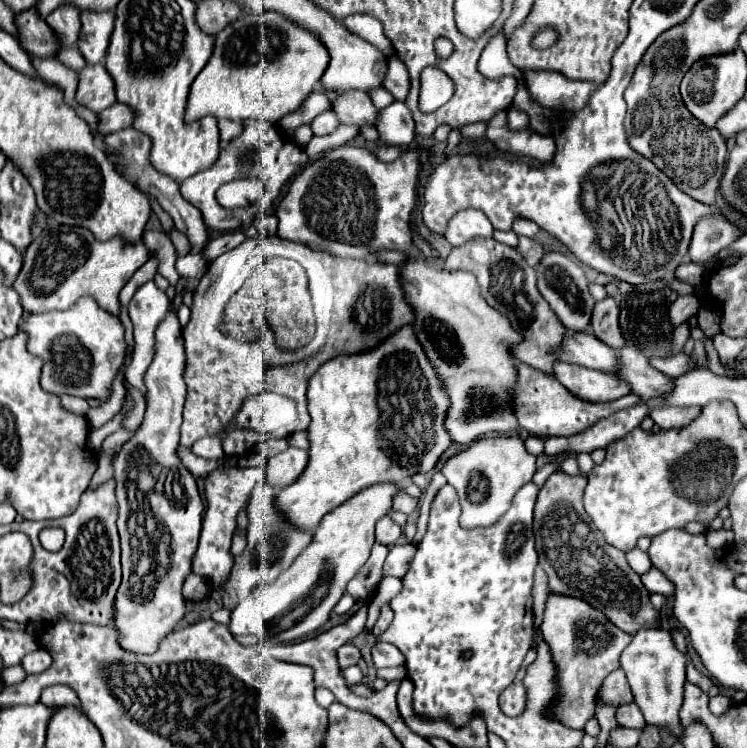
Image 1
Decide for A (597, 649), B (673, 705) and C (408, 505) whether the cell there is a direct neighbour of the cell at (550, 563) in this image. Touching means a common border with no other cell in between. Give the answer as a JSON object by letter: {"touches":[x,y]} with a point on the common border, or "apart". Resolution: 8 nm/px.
{"A":{"touches":[595,608]},"B":{"touches":[645,627]},"C":"apart"}

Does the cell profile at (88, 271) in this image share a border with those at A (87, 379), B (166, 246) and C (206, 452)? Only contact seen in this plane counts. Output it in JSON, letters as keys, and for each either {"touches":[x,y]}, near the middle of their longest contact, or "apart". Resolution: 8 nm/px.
{"A":{"touches":[74,305]},"B":{"touches":[146,247]},"C":"apart"}

